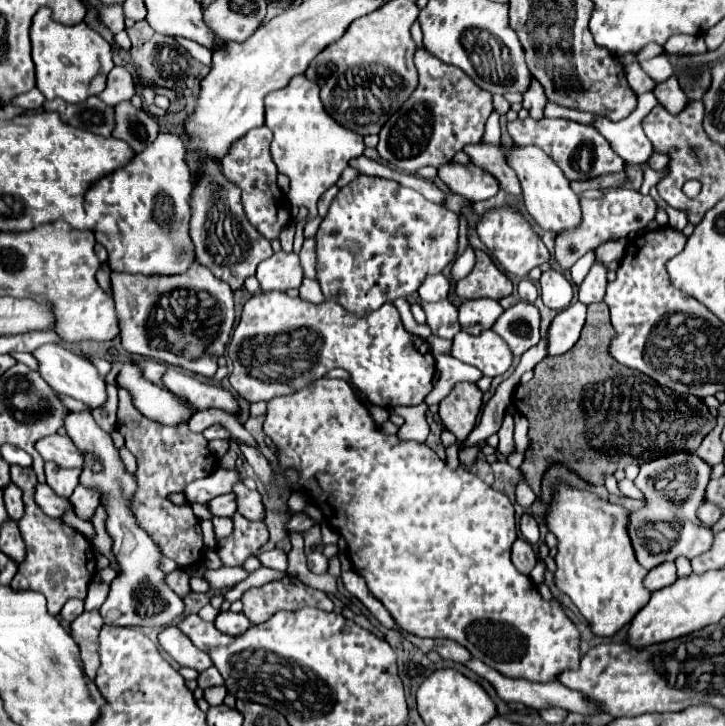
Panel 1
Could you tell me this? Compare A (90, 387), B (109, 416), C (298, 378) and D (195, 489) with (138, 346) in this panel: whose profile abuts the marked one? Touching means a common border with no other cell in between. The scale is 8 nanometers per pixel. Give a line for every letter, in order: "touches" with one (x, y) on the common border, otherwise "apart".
A: apart
B: apart
C: touches (229, 342)
D: apart

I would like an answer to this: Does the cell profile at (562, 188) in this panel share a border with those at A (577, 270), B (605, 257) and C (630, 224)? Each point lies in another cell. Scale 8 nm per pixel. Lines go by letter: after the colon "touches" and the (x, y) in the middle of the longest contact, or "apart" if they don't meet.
A: apart
B: apart
C: touches (579, 222)

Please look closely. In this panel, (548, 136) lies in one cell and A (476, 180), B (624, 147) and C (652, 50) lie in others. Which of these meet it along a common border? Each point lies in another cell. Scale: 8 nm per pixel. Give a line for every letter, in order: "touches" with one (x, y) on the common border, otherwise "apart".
A: apart
B: touches (608, 143)
C: apart

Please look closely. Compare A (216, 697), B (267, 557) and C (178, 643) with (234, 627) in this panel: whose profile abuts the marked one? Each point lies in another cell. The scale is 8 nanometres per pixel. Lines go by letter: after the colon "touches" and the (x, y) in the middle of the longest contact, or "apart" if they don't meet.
A: apart
B: apart
C: apart

